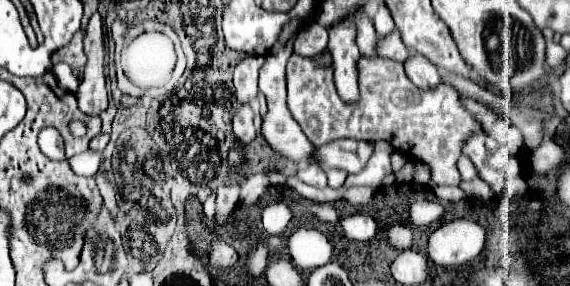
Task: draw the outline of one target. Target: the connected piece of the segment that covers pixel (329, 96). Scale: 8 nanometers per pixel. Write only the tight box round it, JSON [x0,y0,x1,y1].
[286,53,484,185]

